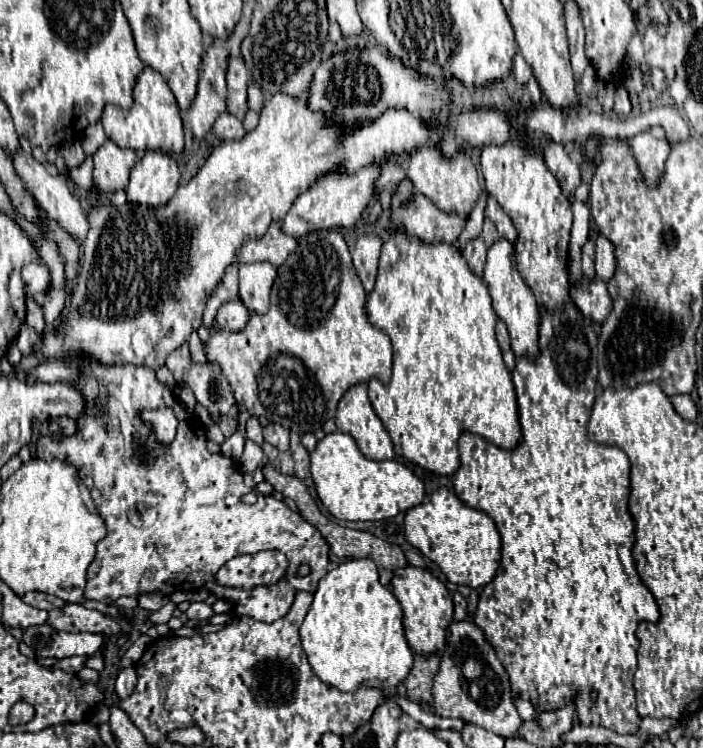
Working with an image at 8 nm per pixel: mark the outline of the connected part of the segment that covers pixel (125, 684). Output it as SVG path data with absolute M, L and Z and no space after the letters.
M128 667L128 669L122 669L116 677L116 693L120 699L126 699L134 693L136 689L136 671L134 667Z

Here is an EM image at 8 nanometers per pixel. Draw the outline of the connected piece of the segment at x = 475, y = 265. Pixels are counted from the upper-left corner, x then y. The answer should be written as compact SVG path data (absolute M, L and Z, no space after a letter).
M482 237L468 241L464 251L462 251L462 257L466 259L466 263L470 265L470 269L476 275L482 275L482 267L484 267L484 261L486 261L486 245L484 245Z

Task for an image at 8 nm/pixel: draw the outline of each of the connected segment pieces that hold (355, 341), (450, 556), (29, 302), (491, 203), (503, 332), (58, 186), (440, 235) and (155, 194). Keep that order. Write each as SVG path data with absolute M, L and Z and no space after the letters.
M314 231L314 233L308 233L304 235L300 241L298 241L298 249L286 259L284 265L278 267L278 277L276 277L276 287L278 287L278 293L272 293L272 303L270 303L270 311L266 315L258 315L258 313L252 313L246 327L240 329L240 331L216 331L212 333L212 337L204 343L206 345L206 355L208 355L208 361L216 361L220 363L222 367L222 373L226 375L230 387L234 389L234 397L238 401L238 407L240 409L248 409L250 413L254 413L256 417L262 415L266 417L270 423L278 423L282 425L284 429L288 431L294 431L298 435L304 435L304 433L316 433L324 427L324 423L328 419L334 419L336 415L336 405L340 401L340 397L348 391L348 387L356 385L356 383L362 383L362 381L370 381L372 377L378 377L382 383L388 383L390 377L392 377L392 345L390 345L390 339L386 337L386 333L382 333L380 329L376 329L374 325L370 325L366 313L364 313L364 303L366 303L366 293L362 289L362 283L358 281L358 275L354 273L354 267L352 267L352 257L348 253L348 245L344 241L344 237L338 233L338 231Z
M442 487L418 507L412 507L404 519L406 541L418 547L430 561L434 561L450 583L484 587L494 579L500 565L500 533L496 523L484 511L464 505L452 489Z
M31 297L26 299L26 323L38 334L43 334L45 329L44 313L42 307L37 305Z
M488 197L486 217L498 227L498 233L500 233L504 239L508 239L512 245L516 245L516 241L518 241L518 229L514 227L512 219L502 211L502 207L494 201L494 197Z
M498 321L498 323L496 323L496 337L498 337L500 349L502 349L502 351L508 351L508 349L510 349L510 335L508 335L508 329L506 329L504 321Z
M22 149L14 151L12 155L12 163L14 163L14 171L18 173L20 181L24 183L24 187L30 191L30 195L36 199L36 203L46 211L46 215L50 219L54 219L62 229L66 229L70 235L78 237L80 241L86 239L86 233L88 233L88 221L86 221L86 213L82 211L78 199L74 195L70 195L68 191L68 185L62 181L62 177L52 177L46 173L44 165L38 163L30 153L24 153Z
M404 179L398 187L398 193L392 197L392 223L394 227L404 227L406 233L414 233L414 237L422 237L422 241L456 243L460 233L464 231L466 217L440 211L428 197L418 193L408 179Z
M146 151L130 173L130 183L126 187L128 201L146 207L162 207L174 197L178 179L178 165L170 155Z

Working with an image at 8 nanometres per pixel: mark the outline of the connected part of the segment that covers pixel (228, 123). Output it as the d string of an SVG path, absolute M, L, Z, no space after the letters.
M222 113L222 115L216 119L212 131L216 133L216 137L220 137L220 139L224 139L224 141L242 139L242 137L246 135L242 121L238 121L238 119L236 119L234 115L230 115L230 113Z

